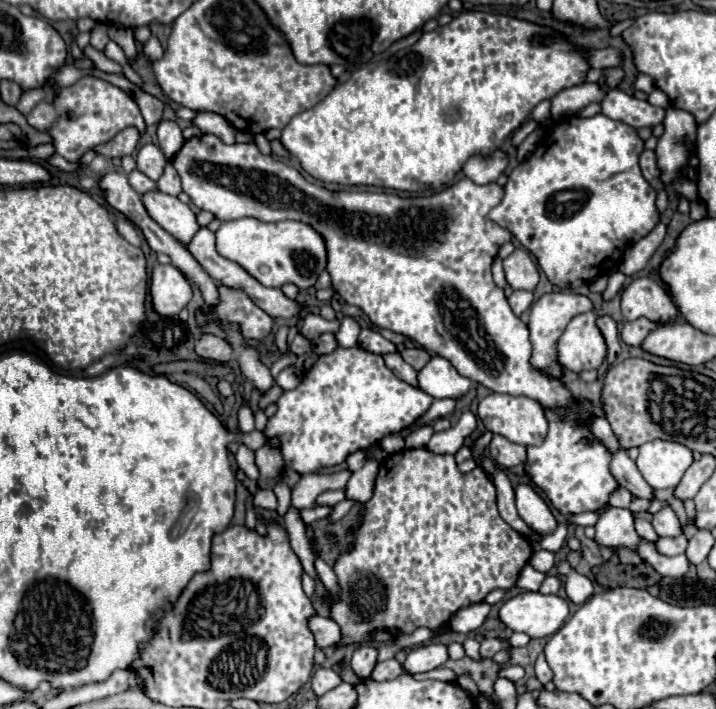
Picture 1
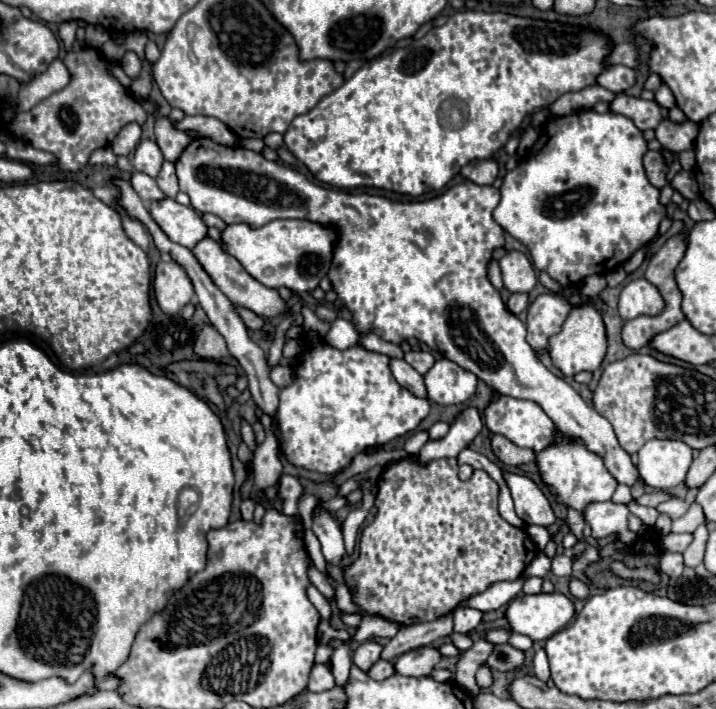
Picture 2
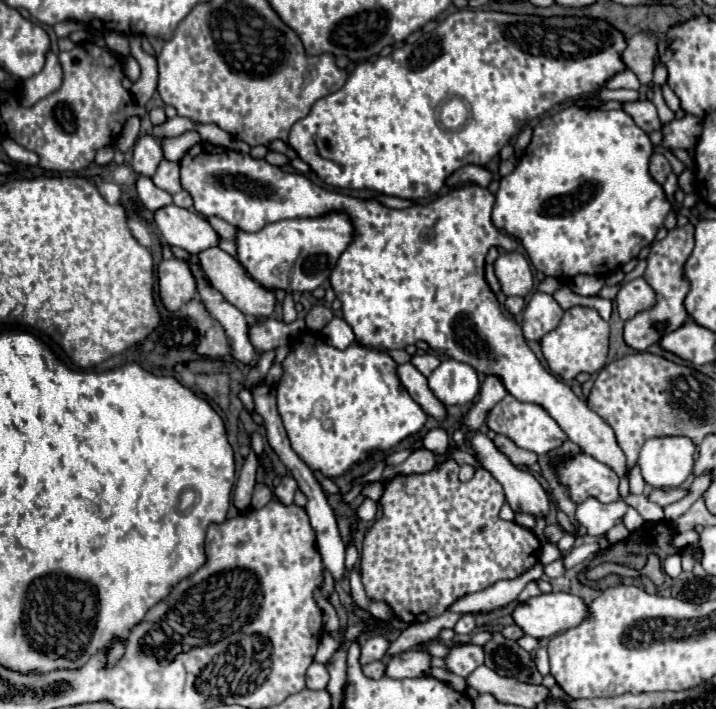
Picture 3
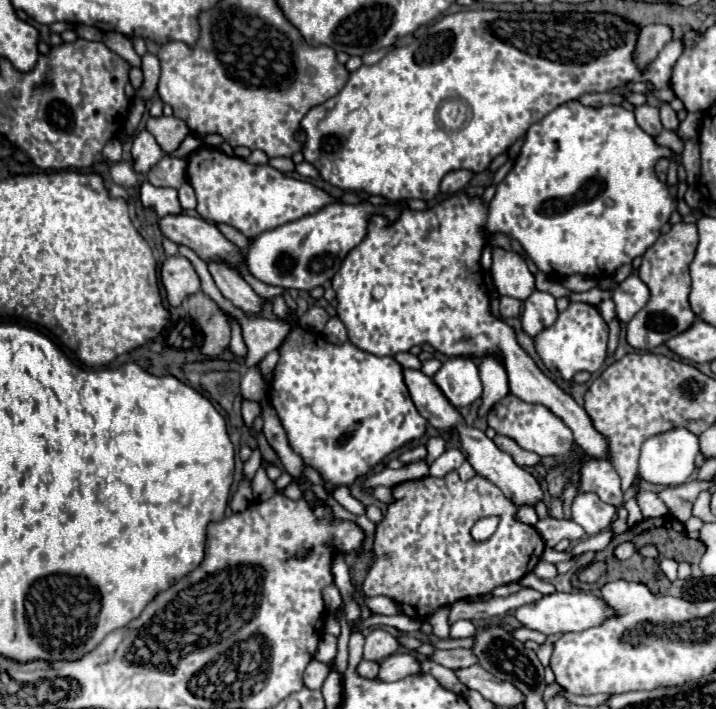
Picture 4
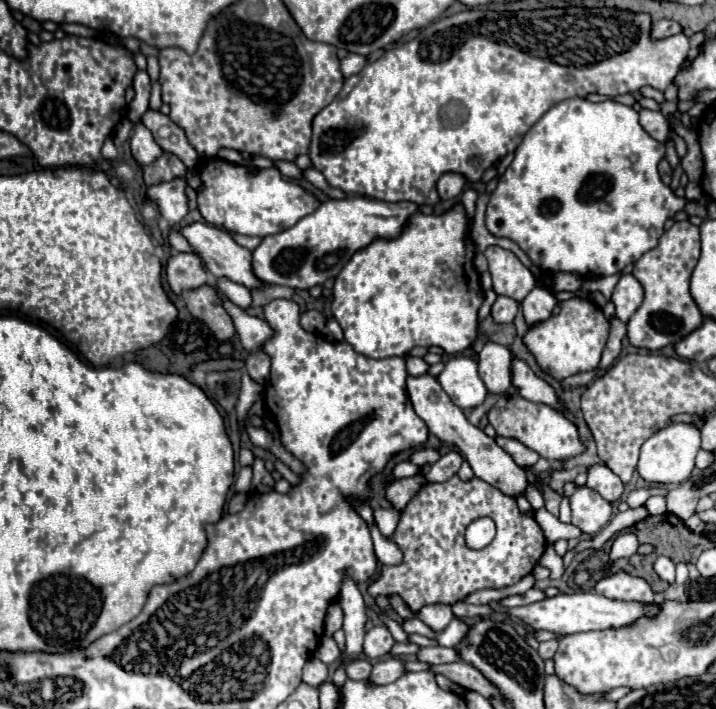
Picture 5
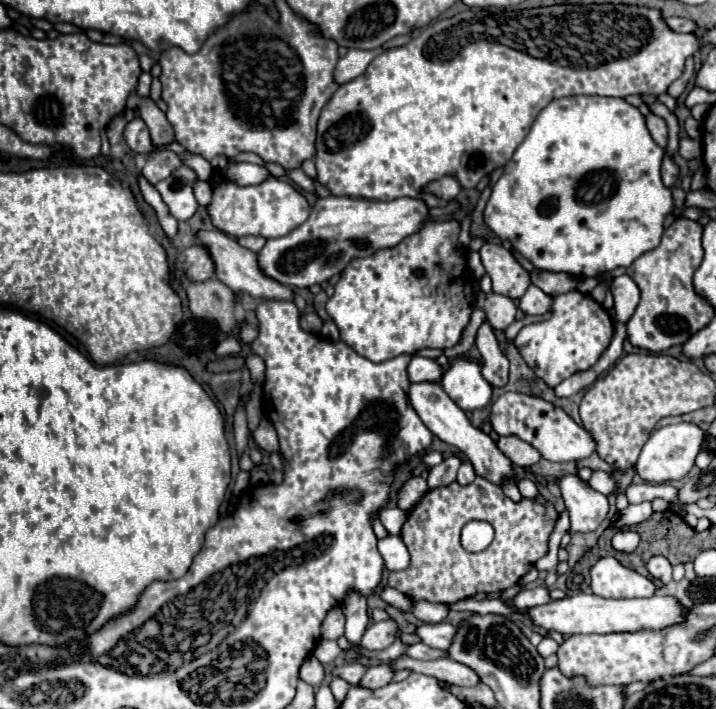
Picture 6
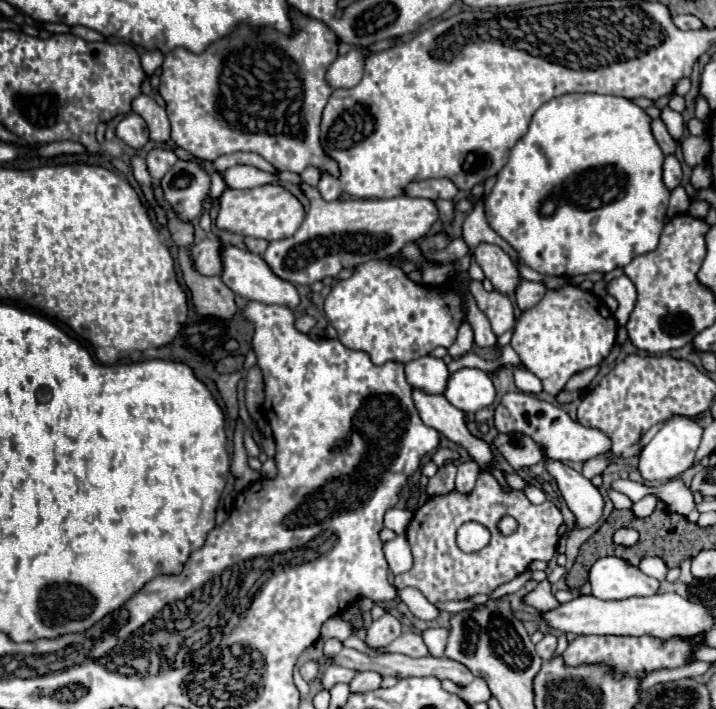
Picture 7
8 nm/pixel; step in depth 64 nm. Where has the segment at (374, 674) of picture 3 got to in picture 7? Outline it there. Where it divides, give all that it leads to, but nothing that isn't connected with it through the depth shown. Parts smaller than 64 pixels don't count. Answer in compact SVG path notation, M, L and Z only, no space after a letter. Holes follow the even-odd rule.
M328 666L328 668L322 672L322 676L320 676L320 684L322 684L322 688L330 690L330 688L332 688L334 684L338 684L338 682L346 682L346 684L350 684L350 682L354 680L356 674L358 674L358 672L356 672L356 670L350 670L350 668Z

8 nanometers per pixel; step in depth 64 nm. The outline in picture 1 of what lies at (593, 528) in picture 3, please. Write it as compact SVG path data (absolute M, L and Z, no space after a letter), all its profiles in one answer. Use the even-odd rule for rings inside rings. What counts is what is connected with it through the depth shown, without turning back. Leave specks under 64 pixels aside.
M608 506L606 512L600 514L596 524L596 542L610 550L628 548L632 552L638 550L640 536L634 530L634 516L628 510Z

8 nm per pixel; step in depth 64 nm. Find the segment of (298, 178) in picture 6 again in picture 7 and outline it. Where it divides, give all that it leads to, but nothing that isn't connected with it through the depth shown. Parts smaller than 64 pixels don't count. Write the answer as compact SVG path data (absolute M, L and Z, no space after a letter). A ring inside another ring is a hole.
M300 182L300 188L310 198L310 210L294 236L270 242L264 252L264 262L270 270L292 284L314 284L328 276L336 276L344 266L352 268L366 260L384 258L400 252L408 242L424 236L438 220L438 210L432 200L396 196L390 200L332 200L326 202L320 192Z

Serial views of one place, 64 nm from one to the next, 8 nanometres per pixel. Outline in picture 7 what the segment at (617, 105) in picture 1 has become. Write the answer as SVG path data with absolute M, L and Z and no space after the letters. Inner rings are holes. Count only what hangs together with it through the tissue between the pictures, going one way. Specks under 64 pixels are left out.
M660 118L652 120L652 134L654 134L654 138L656 138L656 142L658 142L658 146L662 148L664 154L674 154L678 144L670 138L670 134L666 130L666 124Z

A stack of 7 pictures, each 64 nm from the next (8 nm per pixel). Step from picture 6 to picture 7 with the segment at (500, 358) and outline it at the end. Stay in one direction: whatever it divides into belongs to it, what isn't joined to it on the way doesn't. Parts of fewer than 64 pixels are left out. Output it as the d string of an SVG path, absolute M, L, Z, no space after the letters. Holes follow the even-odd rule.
M468 294L468 316L466 316L466 322L470 322L472 328L474 328L476 346L480 346L480 348L494 348L496 346L496 334L492 332L488 318L476 308L476 304L474 304L470 294Z

